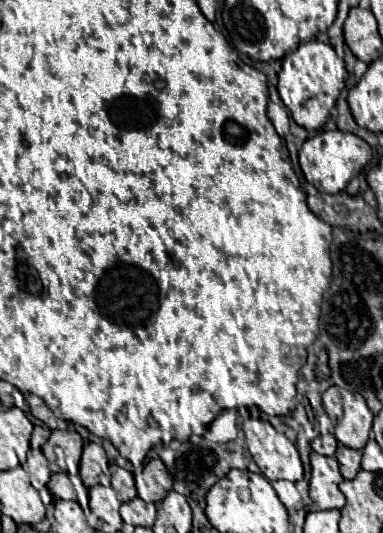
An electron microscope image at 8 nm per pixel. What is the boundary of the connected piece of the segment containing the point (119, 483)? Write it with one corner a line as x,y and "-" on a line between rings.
111,466
111,486
115,488
117,496
121,502
129,502
137,496
137,490
135,490
135,480
133,480
133,474
125,468
119,468
119,466

